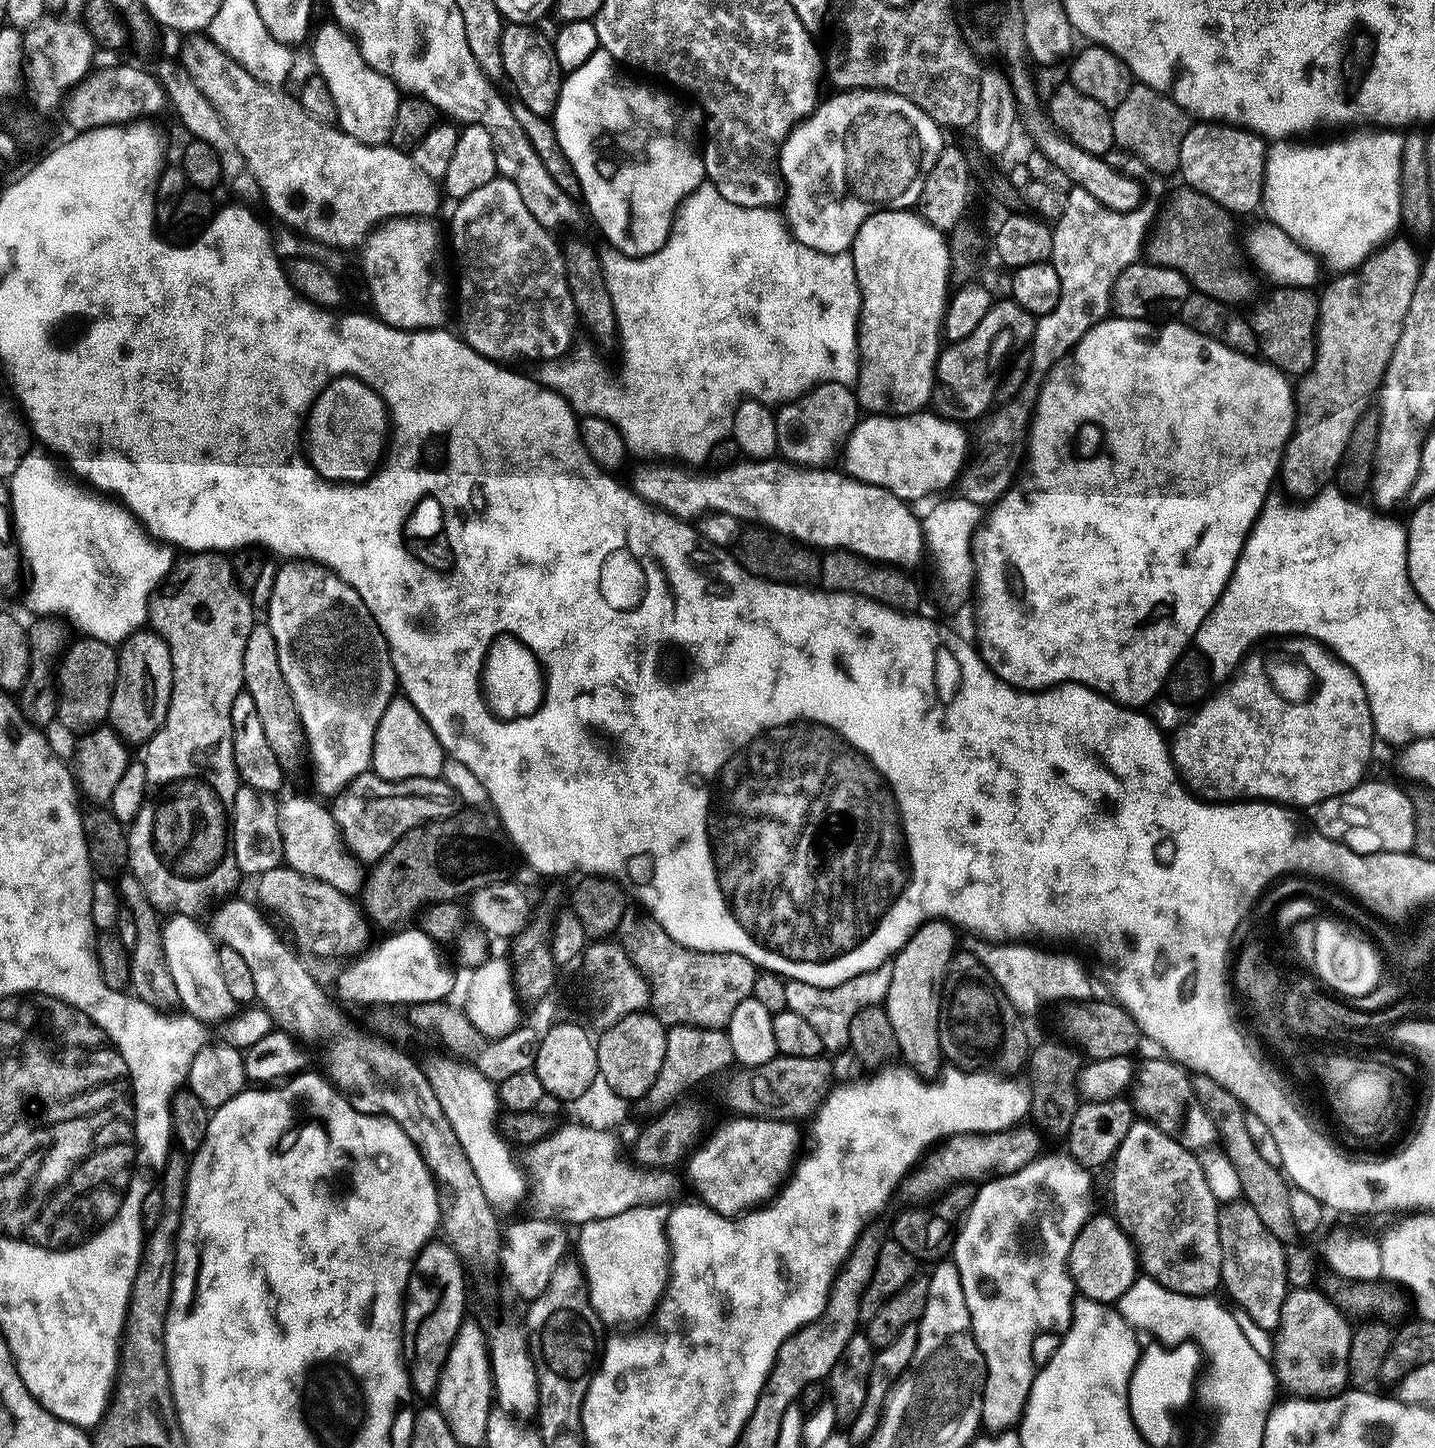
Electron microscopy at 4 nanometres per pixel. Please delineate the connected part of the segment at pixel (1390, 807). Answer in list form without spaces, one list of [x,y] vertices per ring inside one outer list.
[[[1365,779],[1357,788],[1326,798],[1311,809],[1311,827],[1318,834],[1345,844],[1358,854],[1413,851],[1416,843],[1417,805],[1396,784]]]

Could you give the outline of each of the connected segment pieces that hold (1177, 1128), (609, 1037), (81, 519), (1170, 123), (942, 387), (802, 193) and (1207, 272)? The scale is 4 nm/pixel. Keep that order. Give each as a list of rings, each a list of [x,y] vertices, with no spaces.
[[[1171,1058],[1148,1060],[1137,1067],[1130,1089],[1130,1099],[1135,1111],[1148,1123],[1164,1129],[1167,1136],[1179,1137],[1185,1148],[1204,1150],[1209,1147],[1208,1136],[1200,1132],[1209,1127],[1204,1108],[1196,1100],[1190,1072],[1185,1065]]]
[[[651,1011],[626,1014],[614,1026],[603,1029],[596,1040],[598,1073],[606,1078],[610,1089],[629,1102],[640,1100],[651,1093],[654,1082],[662,1070],[662,1058],[666,1058],[668,1028]]]
[[[25,453],[8,478],[12,520],[18,540],[16,548],[31,578],[26,586],[24,604],[35,617],[63,618],[67,623],[72,622],[85,637],[118,646],[147,621],[151,598],[172,571],[175,553],[169,545],[156,543],[148,536],[123,505],[94,494],[86,496],[58,482],[50,468],[50,458],[42,454]]]
[[[1136,82],[1133,83],[1130,94],[1126,94],[1126,98],[1122,98],[1122,102],[1118,102],[1118,106],[1111,109],[1111,113],[1114,138],[1119,147],[1122,146],[1126,151],[1133,152],[1146,167],[1153,168],[1156,172],[1175,173],[1179,169],[1180,155],[1182,154],[1182,138],[1186,138],[1188,133],[1190,117],[1170,97],[1158,90],[1154,90],[1150,86]]]
[[[1011,298],[993,302],[983,315],[982,322],[966,338],[949,343],[936,359],[938,387],[933,391],[931,407],[946,420],[969,422],[978,419],[980,415],[983,417],[993,407],[992,399],[996,392],[992,389],[992,383],[996,380],[1000,363],[1011,352],[1024,347],[1027,349],[1031,345],[1032,337],[1036,334],[1036,321],[1037,317],[1022,310],[1022,306],[1018,306]]]
[[[874,90],[837,91],[832,94],[836,96],[830,97],[825,104],[824,101],[817,103],[814,111],[805,120],[801,120],[792,129],[790,135],[784,139],[784,143],[780,145],[778,176],[782,181],[782,205],[784,204],[782,220],[790,233],[791,239],[810,250],[825,252],[831,256],[837,256],[840,252],[847,252],[851,249],[854,238],[858,234],[862,222],[866,222],[866,218],[870,218],[875,212],[898,212],[911,209],[920,199],[922,182],[926,182],[926,176],[922,176],[922,162],[920,160],[928,162],[928,154],[924,154],[926,150],[916,150],[914,176],[910,178],[910,182],[898,194],[878,198],[878,180],[876,180],[876,186],[868,182],[868,188],[864,190],[864,202],[858,202],[858,174],[864,174],[864,168],[862,170],[850,170],[848,168],[848,164],[846,164],[846,148],[848,146],[844,142],[844,134],[848,130],[856,128],[856,120],[860,120],[866,114],[876,112],[880,108],[880,104],[876,102],[877,93]]]
[[[1180,186],[1169,198],[1164,212],[1162,208],[1147,237],[1147,259],[1154,264],[1167,262],[1166,267],[1182,274],[1195,291],[1218,298],[1223,304],[1241,306],[1251,298],[1256,284],[1244,269],[1245,257],[1241,246],[1236,245],[1236,224],[1232,220],[1235,220],[1233,213],[1218,206],[1214,198],[1206,198],[1206,194],[1198,190]]]

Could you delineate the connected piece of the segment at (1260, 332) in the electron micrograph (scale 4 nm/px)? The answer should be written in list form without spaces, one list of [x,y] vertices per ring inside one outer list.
[[[1273,287],[1273,292],[1250,312],[1259,355],[1281,372],[1299,378],[1312,368],[1316,357],[1316,322],[1320,319],[1317,297],[1306,288]]]

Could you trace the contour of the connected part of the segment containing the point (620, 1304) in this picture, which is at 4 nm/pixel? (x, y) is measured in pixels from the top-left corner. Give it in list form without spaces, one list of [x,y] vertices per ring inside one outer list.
[[[641,1204],[620,1214],[579,1225],[580,1264],[584,1267],[582,1280],[585,1285],[588,1283],[588,1300],[596,1311],[597,1321],[605,1320],[608,1324],[632,1324],[635,1320],[647,1321],[655,1313],[660,1297],[668,1286],[670,1275],[670,1249],[666,1231],[668,1214],[667,1207]]]

